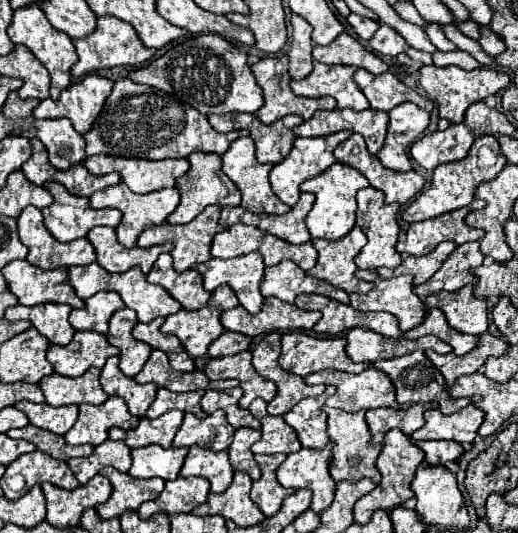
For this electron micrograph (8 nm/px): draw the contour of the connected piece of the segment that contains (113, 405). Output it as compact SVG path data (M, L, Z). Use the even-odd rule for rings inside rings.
M110 396L104 404L80 404L80 414L76 424L66 432L66 442L76 444L90 444L98 446L108 438L108 428L116 426L122 430L136 428L140 418L132 416L126 410L126 402L120 396Z

